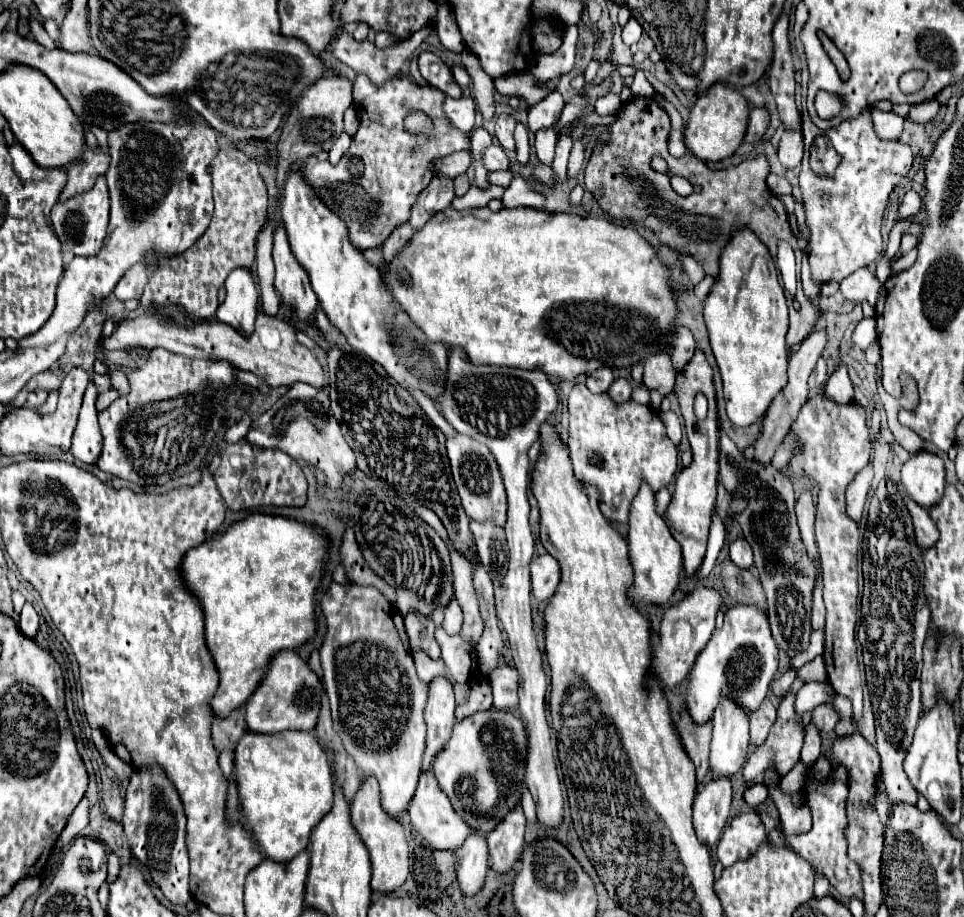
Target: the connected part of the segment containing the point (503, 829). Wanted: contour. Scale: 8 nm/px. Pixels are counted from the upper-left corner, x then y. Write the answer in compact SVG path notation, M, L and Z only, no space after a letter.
M518 805L506 815L504 823L486 835L488 863L494 873L508 873L520 861L520 851L524 849L524 823L526 819Z

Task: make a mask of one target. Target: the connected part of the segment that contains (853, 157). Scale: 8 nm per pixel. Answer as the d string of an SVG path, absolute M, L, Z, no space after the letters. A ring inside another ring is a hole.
M864 109L858 117L842 121L830 131L820 131L808 115L802 115L802 135L806 151L798 179L806 209L806 225L810 231L808 257L812 277L820 285L828 281L842 281L858 267L870 265L880 257L882 215L892 189L912 167L912 151L900 141L880 139L872 127L870 109ZM818 135L828 135L832 141L836 141L836 151L842 157L832 177L822 177L810 169L810 145Z

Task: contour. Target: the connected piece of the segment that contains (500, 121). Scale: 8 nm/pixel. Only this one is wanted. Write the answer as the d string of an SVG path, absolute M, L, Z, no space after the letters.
M502 113L496 119L496 137L498 137L500 145L510 153L514 153L514 149L516 149L514 147L514 127L516 127L516 123L518 121L508 113Z

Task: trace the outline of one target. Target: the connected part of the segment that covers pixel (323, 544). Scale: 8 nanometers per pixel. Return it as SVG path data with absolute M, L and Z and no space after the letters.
M248 515L232 523L220 535L214 535L204 545L190 549L184 557L182 573L188 589L200 599L206 617L206 643L214 655L220 685L212 699L216 715L224 717L256 691L268 671L268 663L278 651L296 649L316 633L314 593L318 591L324 563L328 555L328 531L320 525L308 525L292 517L280 515Z

